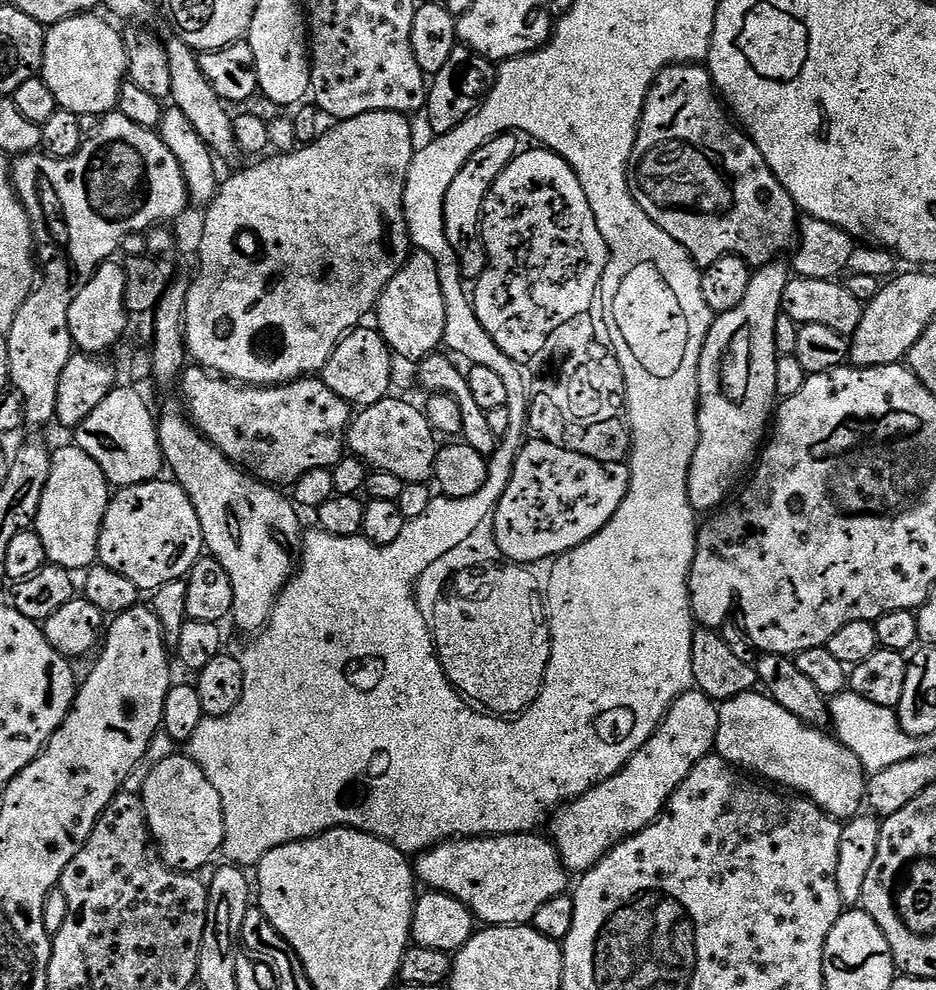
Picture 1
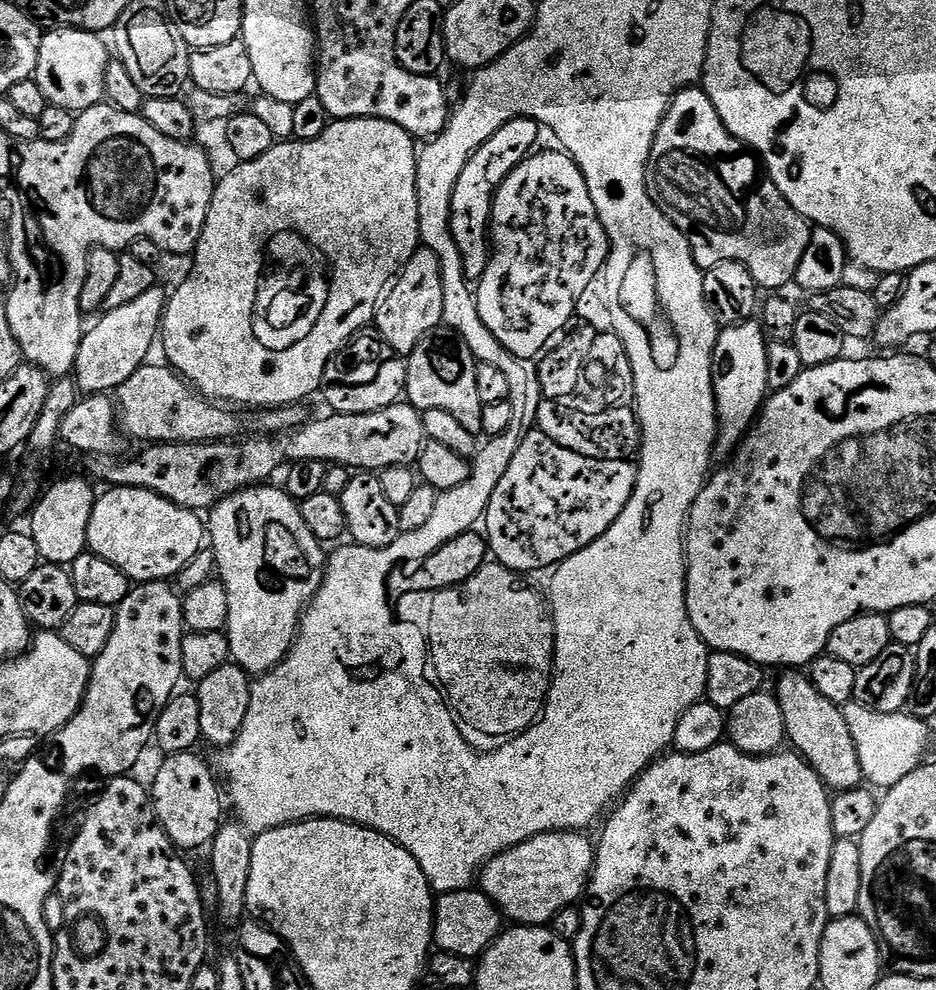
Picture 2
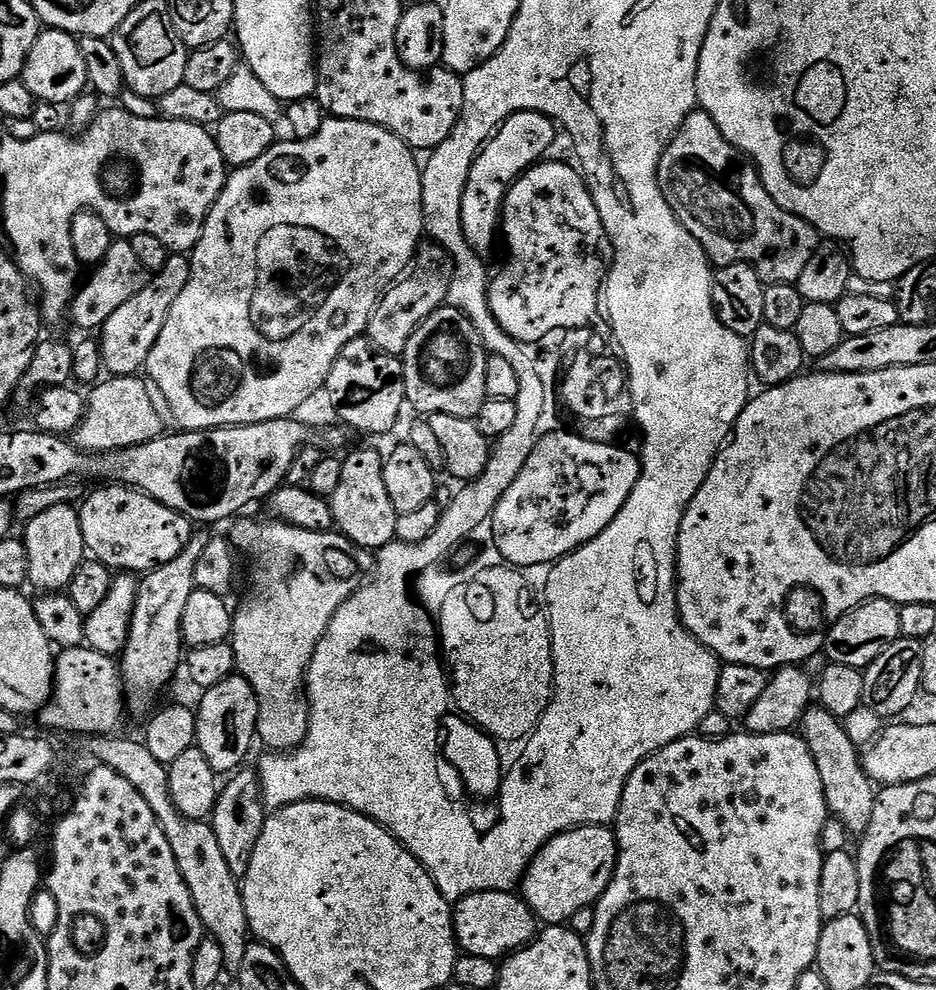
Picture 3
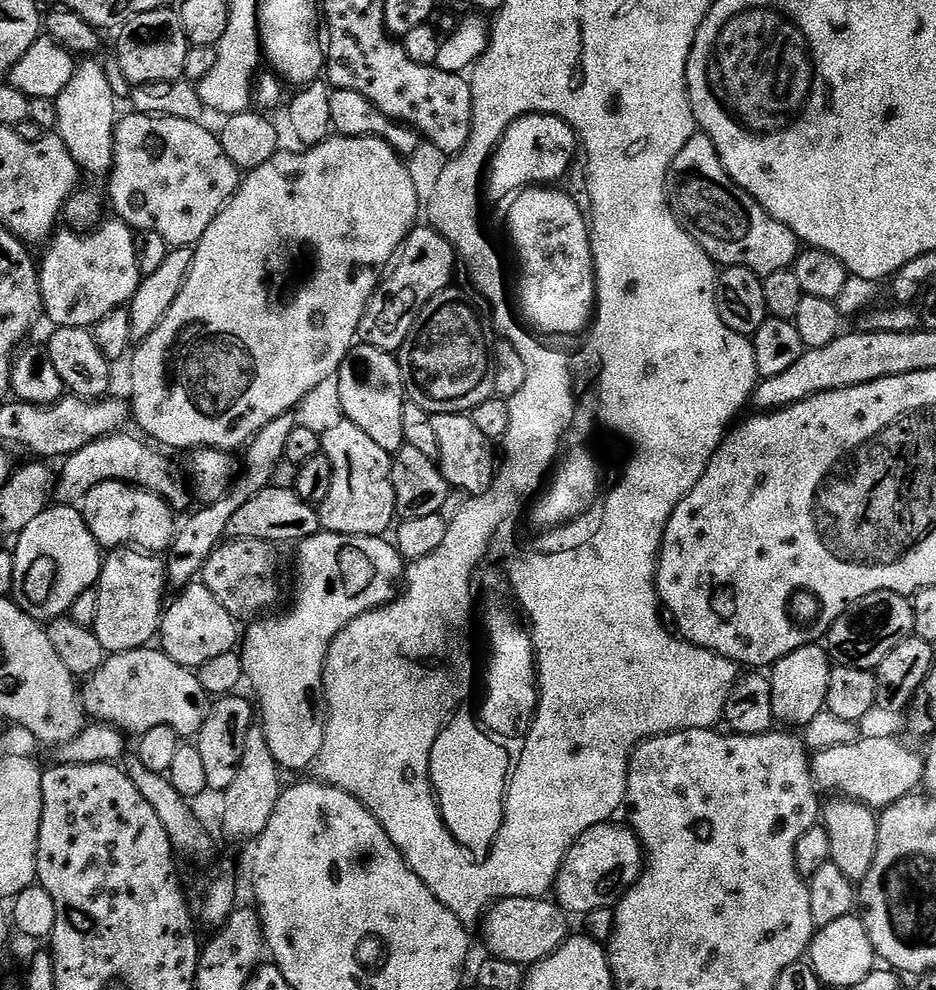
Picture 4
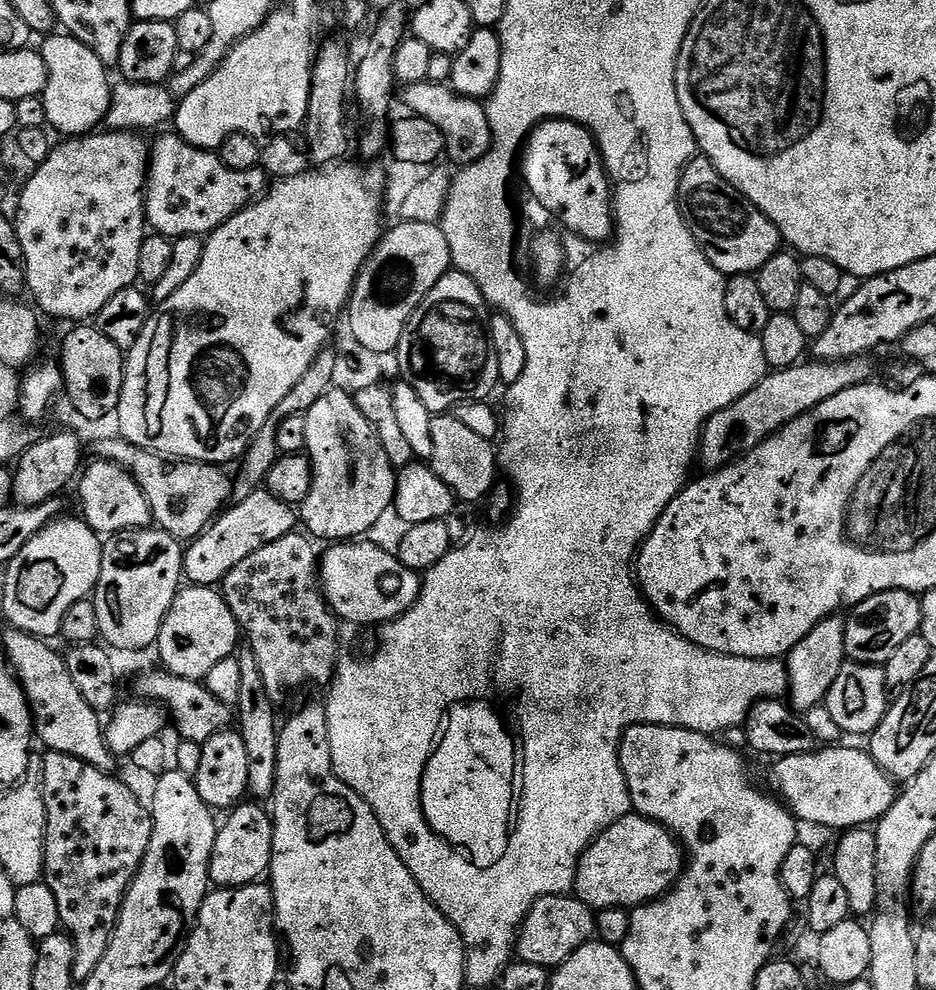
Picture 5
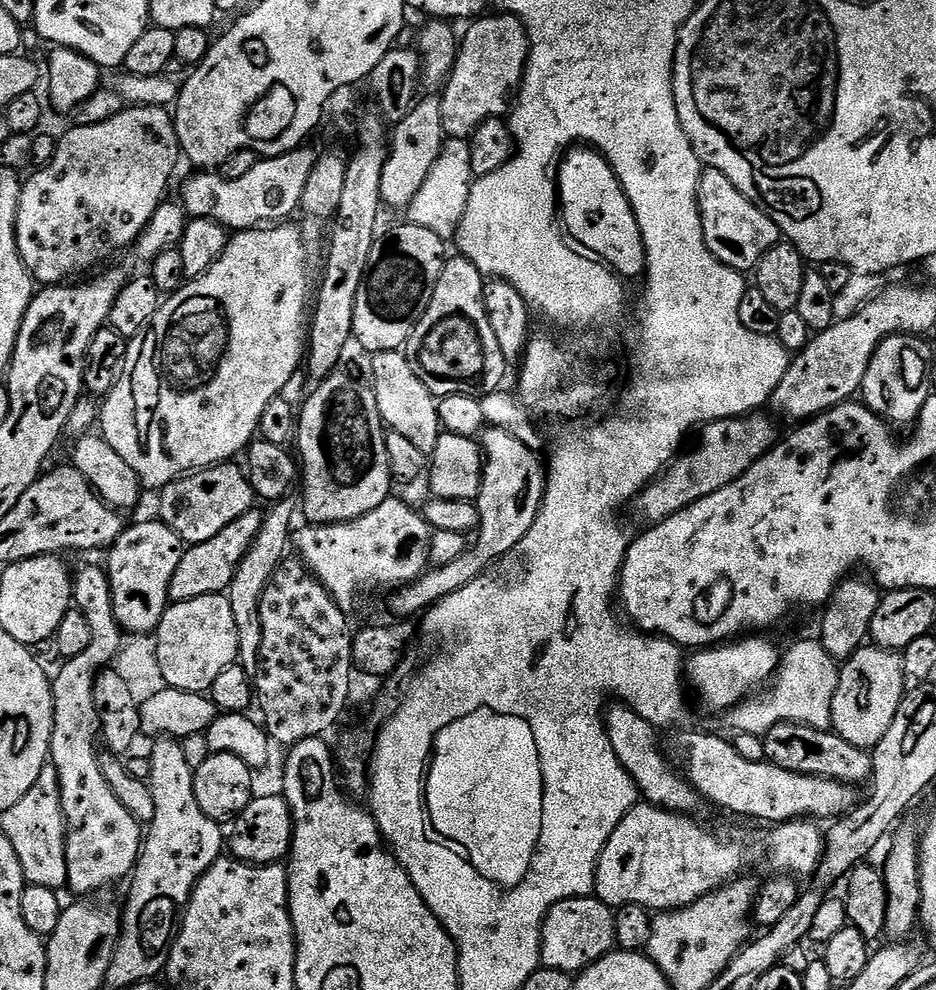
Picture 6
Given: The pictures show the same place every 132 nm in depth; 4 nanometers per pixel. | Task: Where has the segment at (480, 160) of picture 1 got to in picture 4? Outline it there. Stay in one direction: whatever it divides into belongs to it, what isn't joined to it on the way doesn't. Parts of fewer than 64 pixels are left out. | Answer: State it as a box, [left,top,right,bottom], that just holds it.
[476,108,596,200]

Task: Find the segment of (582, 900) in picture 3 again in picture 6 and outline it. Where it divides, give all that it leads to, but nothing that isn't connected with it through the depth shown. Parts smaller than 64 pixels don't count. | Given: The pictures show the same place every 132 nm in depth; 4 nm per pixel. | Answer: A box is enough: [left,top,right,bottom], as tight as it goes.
[595,803,744,914]

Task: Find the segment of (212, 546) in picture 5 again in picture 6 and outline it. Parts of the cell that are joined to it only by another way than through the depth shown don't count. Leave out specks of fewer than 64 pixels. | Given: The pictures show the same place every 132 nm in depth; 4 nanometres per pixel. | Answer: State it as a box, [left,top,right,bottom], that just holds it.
[169,510,264,602]

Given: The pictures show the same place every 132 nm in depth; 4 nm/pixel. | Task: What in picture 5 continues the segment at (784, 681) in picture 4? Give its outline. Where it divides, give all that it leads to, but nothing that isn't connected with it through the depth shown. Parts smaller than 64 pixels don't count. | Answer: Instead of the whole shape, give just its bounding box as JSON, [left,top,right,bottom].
[786,615,847,713]

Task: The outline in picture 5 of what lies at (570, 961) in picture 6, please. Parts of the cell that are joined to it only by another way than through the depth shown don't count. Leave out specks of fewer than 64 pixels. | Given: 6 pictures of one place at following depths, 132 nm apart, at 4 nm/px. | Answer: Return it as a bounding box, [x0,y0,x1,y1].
[515,894,596,970]

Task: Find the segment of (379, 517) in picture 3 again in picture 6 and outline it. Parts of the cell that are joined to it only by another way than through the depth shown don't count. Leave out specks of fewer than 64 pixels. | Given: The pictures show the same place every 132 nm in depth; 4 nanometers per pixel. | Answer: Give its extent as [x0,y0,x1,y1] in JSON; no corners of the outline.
[298,370,394,524]

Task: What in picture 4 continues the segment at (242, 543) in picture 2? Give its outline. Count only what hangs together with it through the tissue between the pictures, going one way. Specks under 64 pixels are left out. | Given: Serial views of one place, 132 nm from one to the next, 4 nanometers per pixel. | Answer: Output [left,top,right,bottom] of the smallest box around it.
[239,530,406,766]

